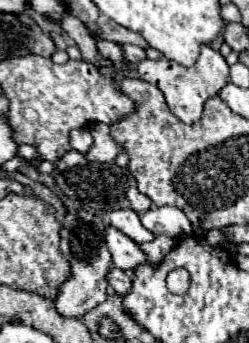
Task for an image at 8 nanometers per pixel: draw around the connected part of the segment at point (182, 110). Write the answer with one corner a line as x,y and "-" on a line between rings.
209,45
201,47
199,59
191,67
179,67
179,63
171,63
169,59
161,59
161,61
145,59
137,65
137,71
139,71
143,81
153,83
161,89
161,93
165,97
165,103
169,105
171,113
183,123
195,123
203,113
203,103
209,97
217,95
217,91
223,89
225,83
229,81
227,61
223,59
223,55
219,51
211,49

